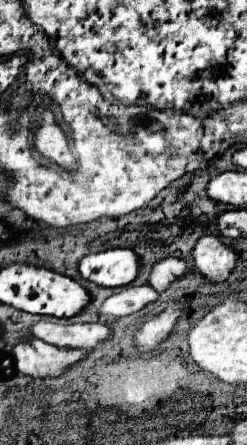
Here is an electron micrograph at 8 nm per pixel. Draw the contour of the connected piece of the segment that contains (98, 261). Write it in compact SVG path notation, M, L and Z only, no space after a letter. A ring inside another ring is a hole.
M112 248L96 254L86 254L78 262L82 278L98 286L124 286L130 284L138 274L138 256L126 248Z

